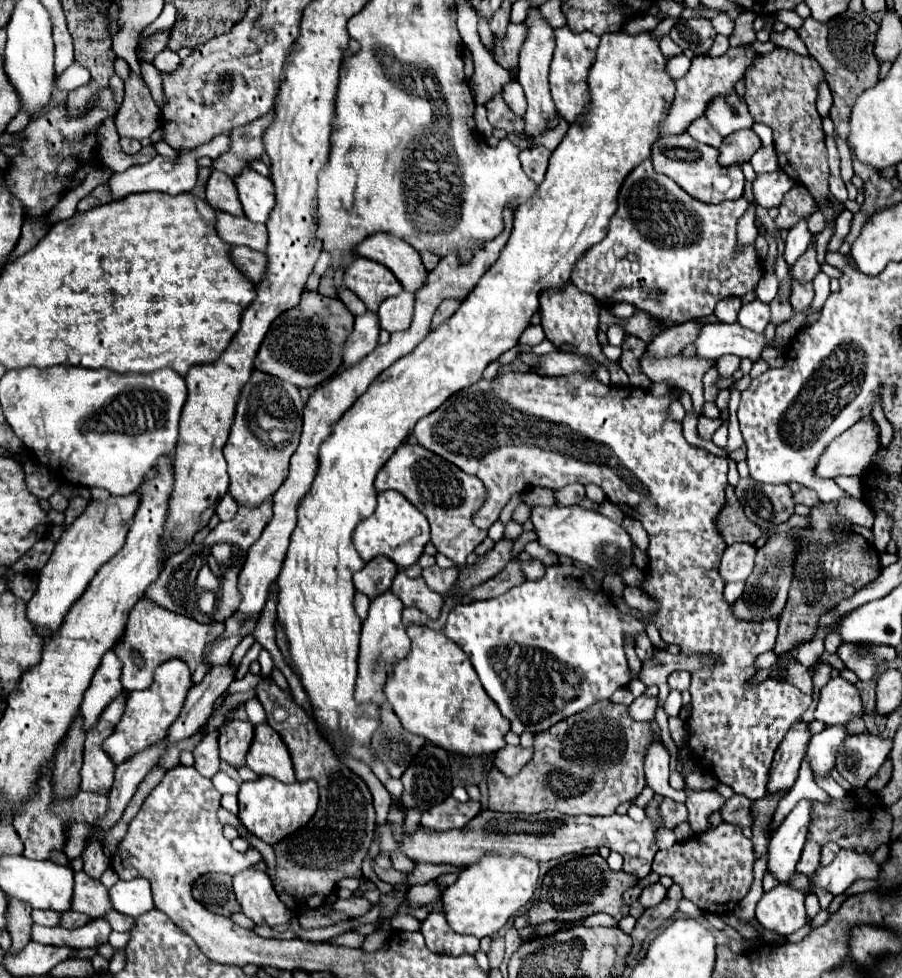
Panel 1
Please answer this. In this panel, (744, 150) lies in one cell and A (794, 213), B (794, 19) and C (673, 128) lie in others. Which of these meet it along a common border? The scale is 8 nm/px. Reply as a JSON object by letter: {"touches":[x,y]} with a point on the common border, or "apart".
{"A":"apart","B":"apart","C":"apart"}

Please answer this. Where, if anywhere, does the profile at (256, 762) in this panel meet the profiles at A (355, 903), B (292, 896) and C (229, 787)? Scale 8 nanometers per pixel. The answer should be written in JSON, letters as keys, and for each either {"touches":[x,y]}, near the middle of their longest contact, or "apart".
{"A":"apart","B":{"touches":[285,746]},"C":"apart"}

